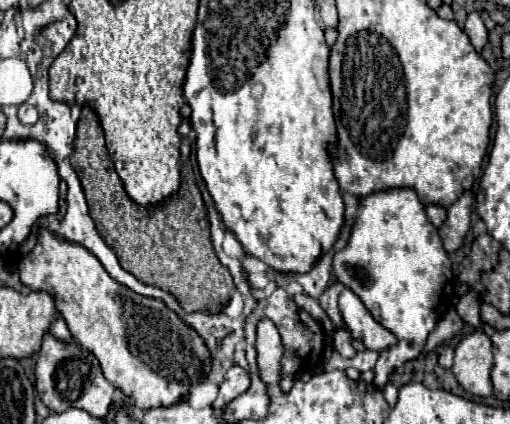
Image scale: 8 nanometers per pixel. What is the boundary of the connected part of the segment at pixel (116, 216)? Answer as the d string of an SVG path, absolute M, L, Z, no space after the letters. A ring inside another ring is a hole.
M88 105L82 107L82 115L76 123L76 141L72 153L72 167L80 177L86 193L88 209L96 221L100 237L120 259L120 265L146 285L156 285L170 291L184 311L208 311L218 313L230 301L236 291L234 281L220 265L212 241L206 207L196 187L196 179L190 165L190 141L182 139L182 183L178 193L166 197L158 205L142 207L128 197L124 185L112 165L112 159L104 145L104 131L98 115Z

